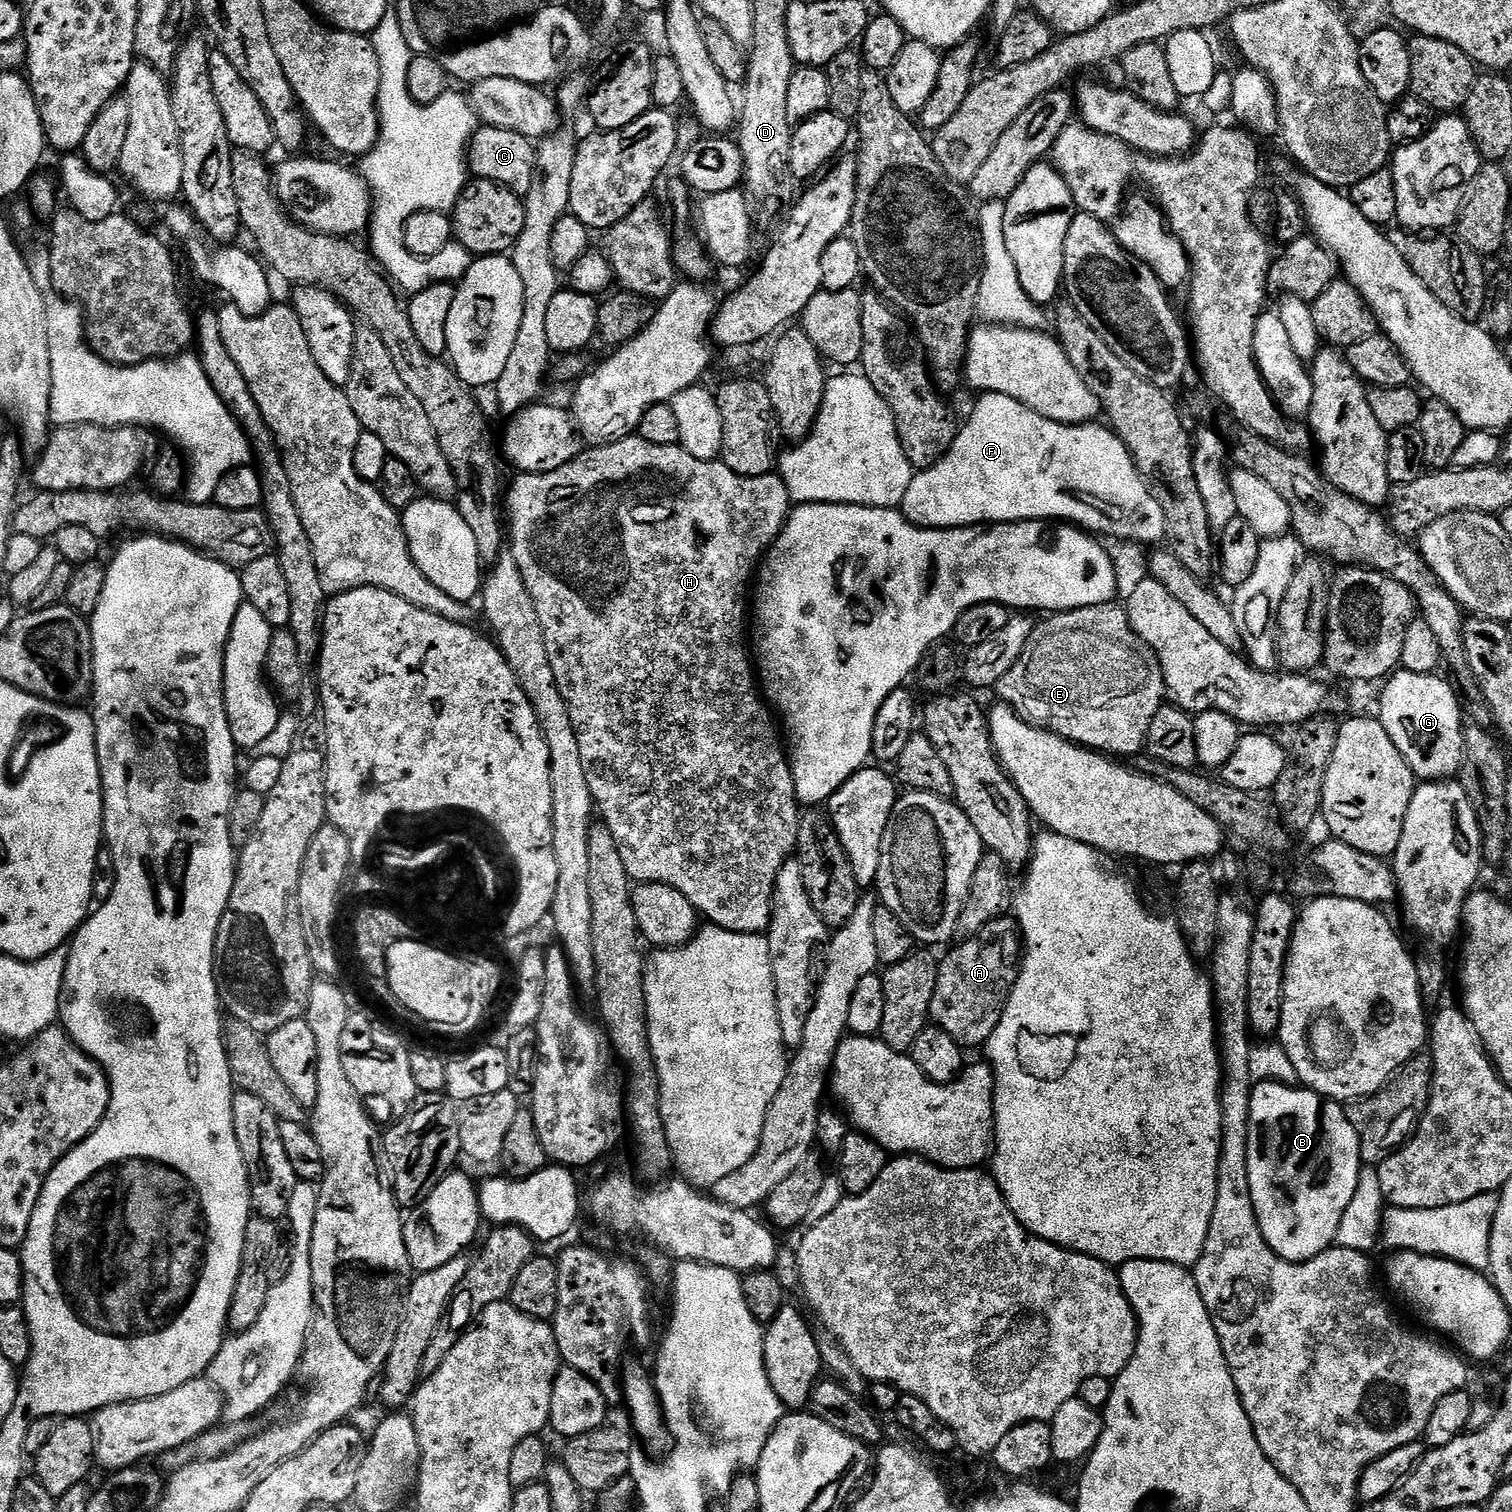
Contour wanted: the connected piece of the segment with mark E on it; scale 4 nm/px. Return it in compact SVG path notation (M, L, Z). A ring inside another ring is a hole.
M1113 602L1102 606L1075 608L1069 612L1057 612L1041 619L1044 621L1041 624L1039 621L1033 627L1030 638L1026 638L1026 650L1022 650L1022 658L1018 658L1018 662L1014 662L1014 666L1010 666L1006 678L1002 678L996 684L994 692L995 695L1000 695L997 697L1003 703L1009 704L1023 720L1028 721L1029 724L1035 724L1037 728L1047 728L1049 732L1056 732L1059 736L1063 736L1064 739L1070 740L1074 744L1093 749L1101 754L1107 754L1112 758L1124 758L1120 756L1135 758L1145 751L1150 722L1154 722L1154 714L1158 714L1158 710L1165 707L1166 689L1158 654L1143 638L1136 634L1128 621L1127 611L1121 605L1119 608L1118 605L1119 603Z

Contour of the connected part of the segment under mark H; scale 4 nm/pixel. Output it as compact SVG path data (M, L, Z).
M638 434L625 436L623 440L613 444L589 447L587 450L581 451L580 455L570 462L566 462L566 466L562 466L553 472L529 472L517 475L517 477L517 480L512 484L512 489L506 492L506 520L510 525L510 551L513 558L518 562L518 570L522 570L522 578L526 590L530 590L530 598L534 598L534 610L538 610L538 622L542 622L542 634L546 638L546 654L550 656L550 666L554 666L554 678L558 682L558 690L570 710L570 722L574 726L574 734L578 738L578 754L582 754L582 770L586 770L586 782L590 786L590 794L599 815L600 812L604 815L601 816L603 824L608 827L610 834L614 834L614 838L618 842L629 881L641 884L674 886L674 890L678 890L678 894L686 894L686 898L696 908L697 913L703 919L704 916L708 919L705 921L709 925L725 928L731 932L767 933L772 921L772 891L776 885L776 875L778 870L782 870L782 866L796 851L802 805L796 799L792 765L786 755L781 733L778 728L778 733L776 733L776 728L772 725L772 720L774 721L773 713L766 707L765 701L758 691L758 680L754 675L754 660L750 655L750 644L749 641L748 644L744 641L744 619L747 616L749 619L750 616L750 585L753 583L754 573L761 563L764 553L772 547L773 542L778 538L778 534L784 529L784 524L788 520L788 513L794 504L792 497L789 496L786 490L784 481L776 474L739 476L734 474L734 470L727 468L719 459L699 460L694 458L694 454L690 454L686 449L681 448L679 444L654 446Z

